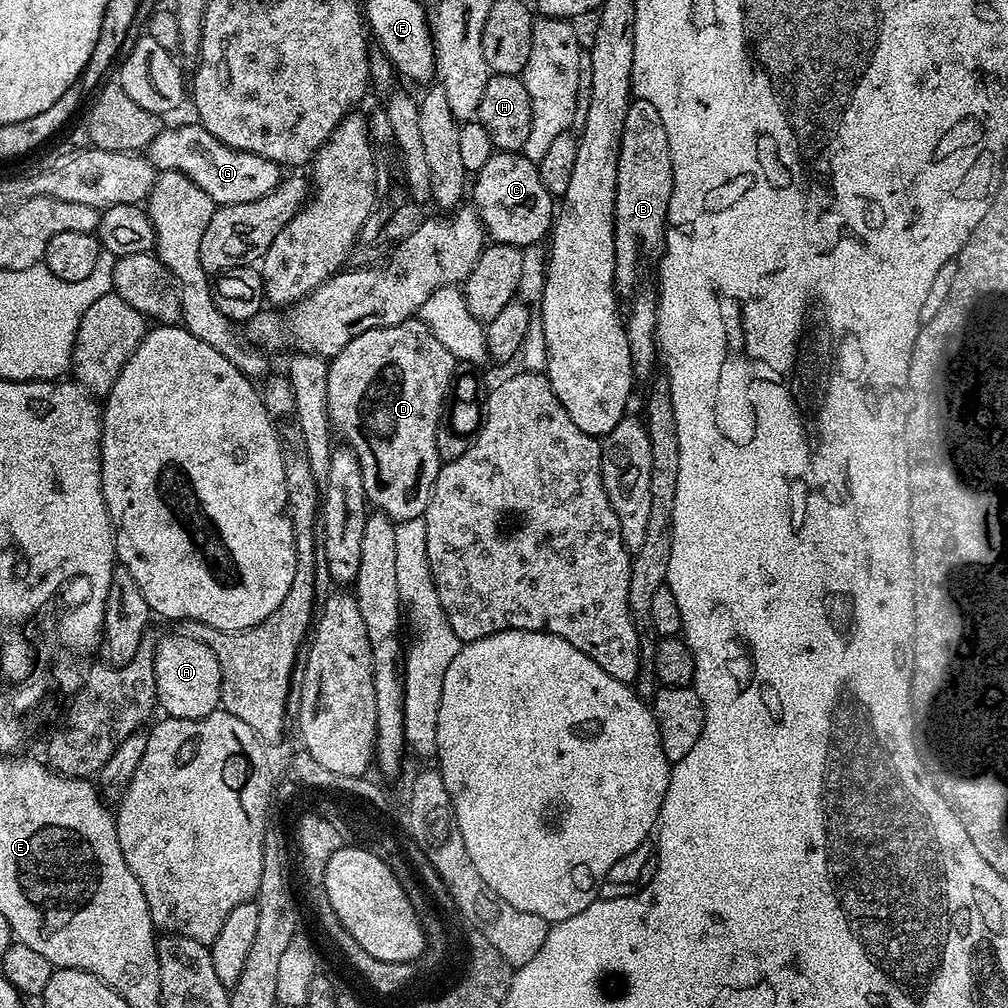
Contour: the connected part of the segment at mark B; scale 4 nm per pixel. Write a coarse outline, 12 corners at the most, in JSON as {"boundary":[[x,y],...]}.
{"boundary":[[633,99],[616,187],[616,286],[637,287],[674,186],[658,110]]}

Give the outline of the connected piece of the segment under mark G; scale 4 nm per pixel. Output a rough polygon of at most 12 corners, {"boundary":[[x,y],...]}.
{"boundary":[[199,122],[161,127],[146,155],[217,206],[266,198],[270,158],[226,146]]}

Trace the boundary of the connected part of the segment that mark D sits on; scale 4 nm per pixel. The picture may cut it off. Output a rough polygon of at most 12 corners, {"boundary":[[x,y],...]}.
{"boundary":[[419,318],[328,365],[369,505],[423,516],[458,362]]}

